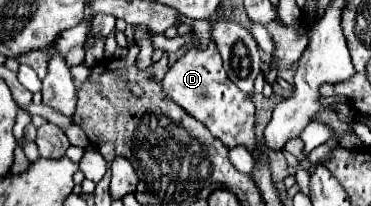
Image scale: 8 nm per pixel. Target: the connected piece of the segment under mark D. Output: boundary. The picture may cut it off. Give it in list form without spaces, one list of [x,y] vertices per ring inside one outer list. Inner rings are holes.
[[[211,42],[207,50],[199,50],[197,46],[191,46],[185,56],[181,56],[165,74],[163,82],[163,94],[165,98],[179,104],[183,110],[187,110],[193,118],[203,122],[209,132],[219,138],[227,148],[233,148],[237,144],[247,146],[253,150],[255,146],[255,106],[251,102],[251,96],[241,92],[233,82],[229,82],[227,72],[221,64],[221,54],[217,46]]]

